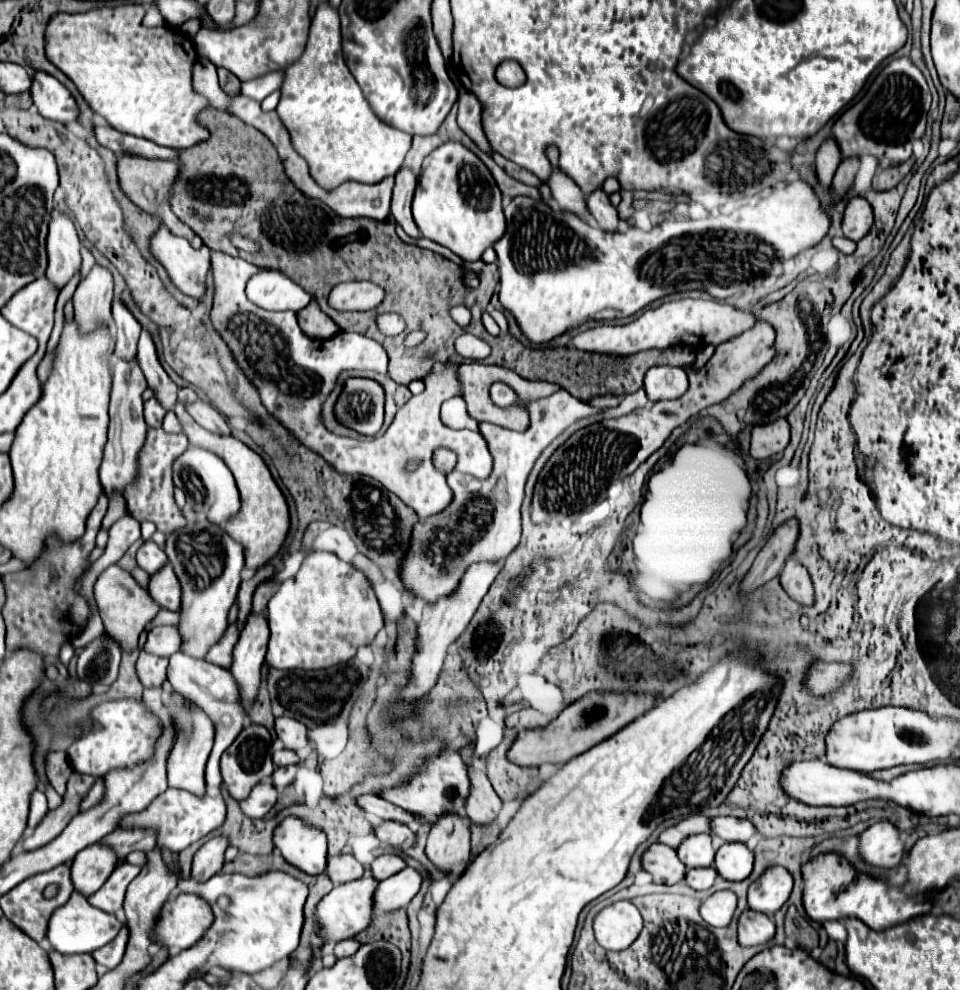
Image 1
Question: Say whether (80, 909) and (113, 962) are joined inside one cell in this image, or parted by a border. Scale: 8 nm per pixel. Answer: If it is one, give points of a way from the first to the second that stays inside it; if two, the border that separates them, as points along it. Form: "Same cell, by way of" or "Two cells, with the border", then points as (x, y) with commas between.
Two cells, with the border (92, 954), (95, 950), (101, 949), (105, 944), (109, 944), (109, 942), (112, 942), (117, 937), (122, 928), (122, 920)

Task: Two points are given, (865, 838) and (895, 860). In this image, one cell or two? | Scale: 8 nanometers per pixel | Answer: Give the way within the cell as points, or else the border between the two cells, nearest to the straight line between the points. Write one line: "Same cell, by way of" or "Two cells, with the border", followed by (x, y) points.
Same cell, by way of (887, 844), (887, 860)

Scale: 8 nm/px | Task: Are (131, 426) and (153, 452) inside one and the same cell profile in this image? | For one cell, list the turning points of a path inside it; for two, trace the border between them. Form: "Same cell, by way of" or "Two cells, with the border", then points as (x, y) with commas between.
Two cells, with the border (124, 495), (125, 490), (130, 485), (133, 485), (133, 482), (137, 480), (139, 475), (139, 454), (144, 448), (148, 429)

